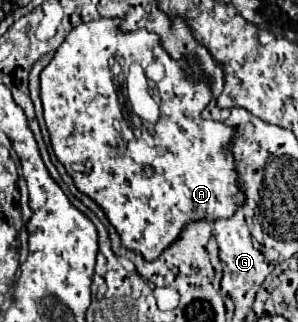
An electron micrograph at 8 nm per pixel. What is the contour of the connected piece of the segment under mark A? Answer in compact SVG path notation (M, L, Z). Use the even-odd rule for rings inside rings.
M99 18L85 24L75 26L57 48L51 62L41 70L39 84L41 84L41 102L45 124L51 136L51 146L57 160L65 166L67 174L73 178L79 192L87 194L95 200L109 222L115 226L117 234L121 236L121 244L127 250L139 252L145 260L155 260L167 246L171 246L183 232L183 228L191 222L199 220L217 220L217 218L231 218L243 204L245 204L245 190L235 170L231 142L235 140L235 130L223 122L205 120L201 112L211 102L209 80L205 76L187 76L187 58L173 60L169 52L163 48L157 34L147 32L145 28L123 32L121 18ZM123 56L132 62L139 62L143 68L151 62L163 64L164 78L157 84L157 101L160 105L160 119L154 125L155 135L144 133L142 138L154 148L162 148L161 155L151 163L153 174L141 176L141 166L133 162L127 152L127 144L121 134L117 134L115 120L123 118L118 94L113 86L113 74L107 64L107 58Z

